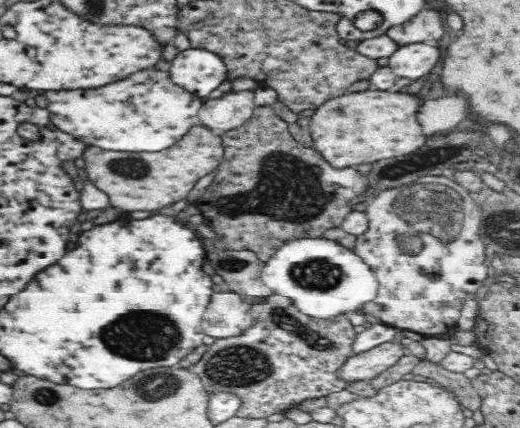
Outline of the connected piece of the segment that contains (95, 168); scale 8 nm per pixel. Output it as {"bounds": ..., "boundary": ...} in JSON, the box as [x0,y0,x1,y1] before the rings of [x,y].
{"bounds":[84,126,224,210],"boundary":[[[204,126],[190,128],[174,148],[166,152],[114,152],[88,146],[84,152],[87,179],[108,194],[110,206],[120,210],[158,210],[170,202],[187,198],[194,182],[223,162],[224,147],[220,133]]]}

